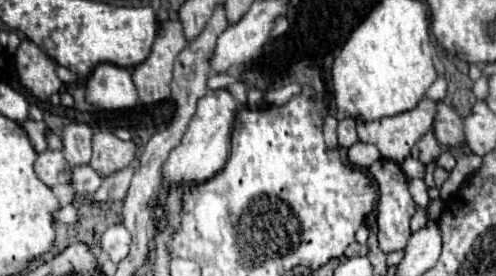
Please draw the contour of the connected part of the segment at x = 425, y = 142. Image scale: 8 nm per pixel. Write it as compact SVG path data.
M428 132L428 134L424 134L418 142L416 142L416 152L420 152L420 158L418 160L422 160L424 164L430 164L432 160L438 160L438 156L440 156L440 152L442 152L442 146L438 144L438 140Z

